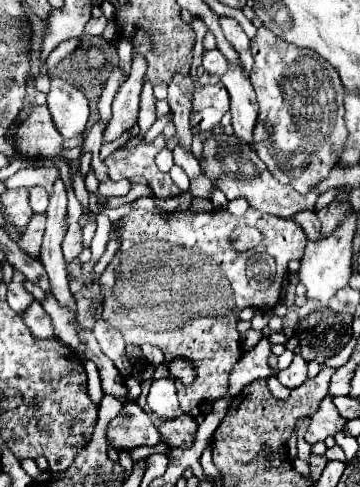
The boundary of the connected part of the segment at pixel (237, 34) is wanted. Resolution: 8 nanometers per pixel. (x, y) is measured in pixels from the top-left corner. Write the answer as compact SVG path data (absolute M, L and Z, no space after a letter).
M221 16L221 18L219 18L219 24L221 24L221 30L223 30L225 38L233 44L233 48L235 48L237 52L243 52L243 50L249 48L249 38L247 38L247 34L243 32L243 28L239 26L237 20Z

